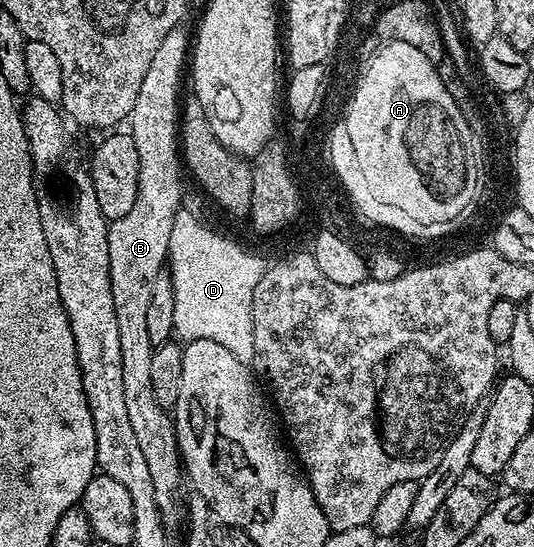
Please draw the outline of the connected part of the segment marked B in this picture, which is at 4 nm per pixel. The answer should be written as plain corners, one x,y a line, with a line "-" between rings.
184,28
172,29
155,51
155,59
151,59
151,67
147,67
147,76
139,87
139,95
135,99
133,113
127,118
128,128
135,139
135,148
139,150
139,195
135,195
135,203
131,211
123,215
123,219
109,222
107,235
107,253
109,270
111,271
111,297
115,299
115,317
119,323
119,355
123,355
123,396
127,402
127,415
131,418
131,427
135,430
135,439
147,462
151,474
151,483
155,486
155,503
159,503
159,515
165,528
176,531
185,521
185,505
181,502
181,481
183,485
183,462
181,448
177,442
177,426
170,410
164,409
155,399
155,387
151,385
151,355
155,352
150,332
147,331
146,316
149,310
151,295
155,292
155,283
166,272
171,243
171,227
175,227
175,219
183,209
183,188
181,189
181,173
183,177
183,158
179,144
181,128
181,111
183,108
183,82
187,74
187,62
191,57
191,37
184,33

